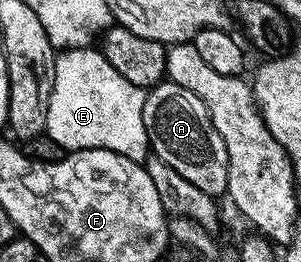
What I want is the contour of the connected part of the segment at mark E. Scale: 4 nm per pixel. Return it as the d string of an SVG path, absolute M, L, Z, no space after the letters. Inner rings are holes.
M94 47L61 50L55 61L54 89L47 107L45 134L66 151L104 148L141 164L150 148L145 131L145 88L122 77Z

